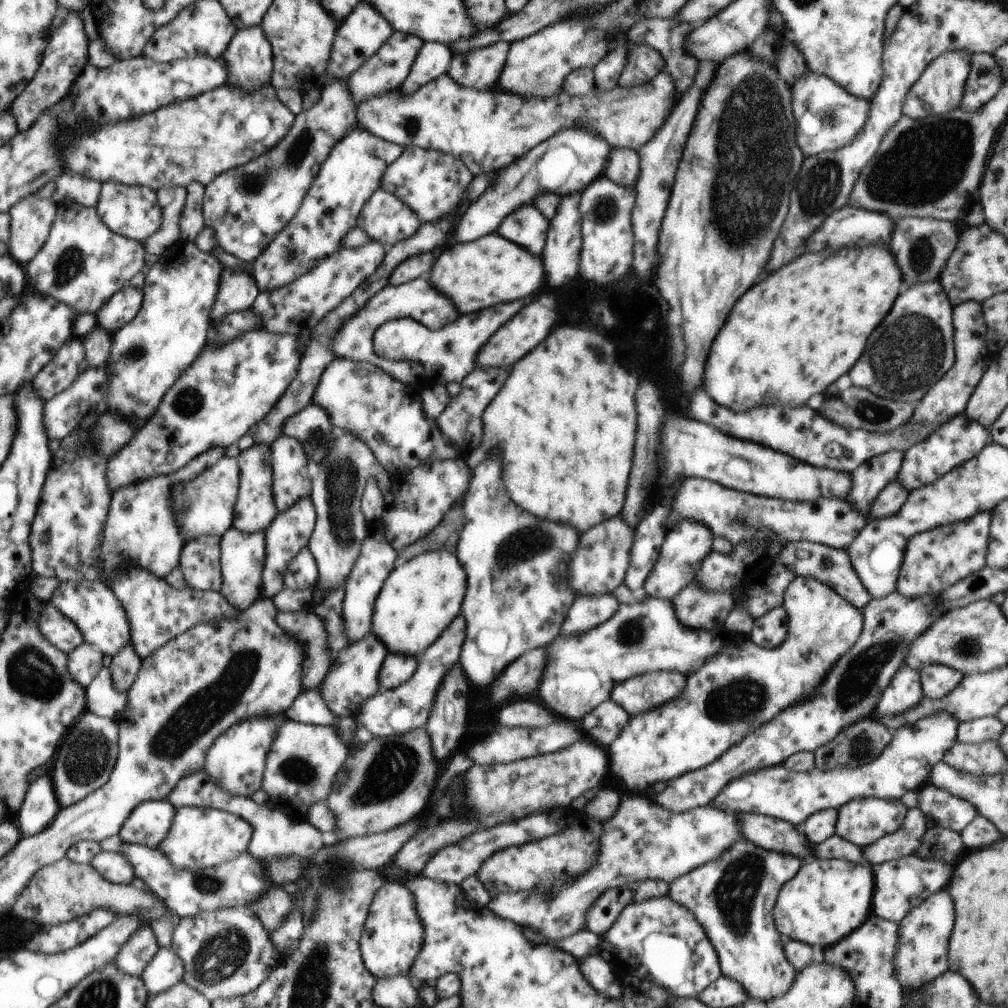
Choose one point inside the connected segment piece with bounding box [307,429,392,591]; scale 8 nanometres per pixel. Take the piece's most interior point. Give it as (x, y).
(338, 483)

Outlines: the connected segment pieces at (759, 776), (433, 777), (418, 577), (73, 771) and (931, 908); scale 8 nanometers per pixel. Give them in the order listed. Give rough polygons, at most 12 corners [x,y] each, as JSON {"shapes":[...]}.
{"shapes":[[[945,712],[892,732],[861,767],[774,766],[726,784],[712,804],[786,818],[855,798],[900,799],[957,741]],[[425,726],[350,749],[326,838],[418,819],[438,778]],[[447,550],[397,564],[372,632],[418,659],[461,613],[467,574]],[[88,710],[50,762],[61,807],[108,782],[119,754],[116,717]],[[946,888],[897,925],[905,992],[949,970],[954,902]]]}

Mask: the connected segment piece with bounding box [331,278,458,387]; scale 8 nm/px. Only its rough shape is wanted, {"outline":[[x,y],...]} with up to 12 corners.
{"outline":[[426,278],[387,284],[332,337],[335,358],[375,364],[419,387],[411,362],[373,349],[381,324],[404,317],[435,331],[458,312]]}

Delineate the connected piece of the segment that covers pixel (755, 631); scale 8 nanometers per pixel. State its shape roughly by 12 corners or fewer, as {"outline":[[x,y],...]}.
{"outline":[[778,607],[753,620],[749,638],[774,648],[787,635],[787,612]]}

